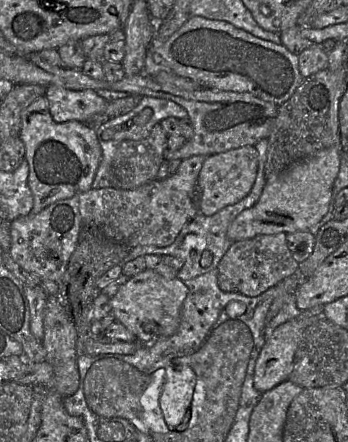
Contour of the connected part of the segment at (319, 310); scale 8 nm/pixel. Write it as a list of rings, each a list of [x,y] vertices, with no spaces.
[[[323,306],[303,311],[298,318],[288,320],[268,335],[255,366],[254,387],[257,391],[264,394],[282,382],[289,380],[294,367],[295,354],[304,332],[319,319],[326,319],[323,317]]]

